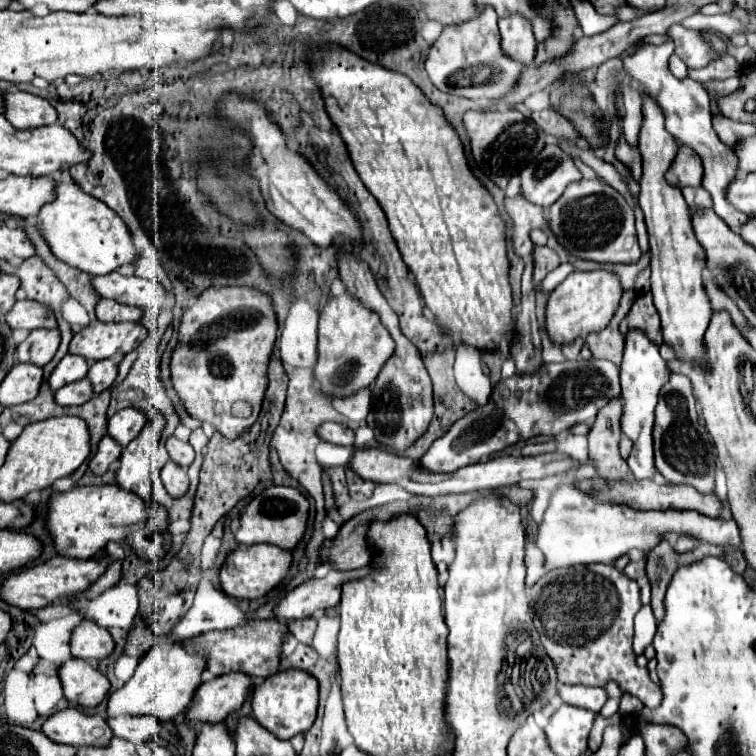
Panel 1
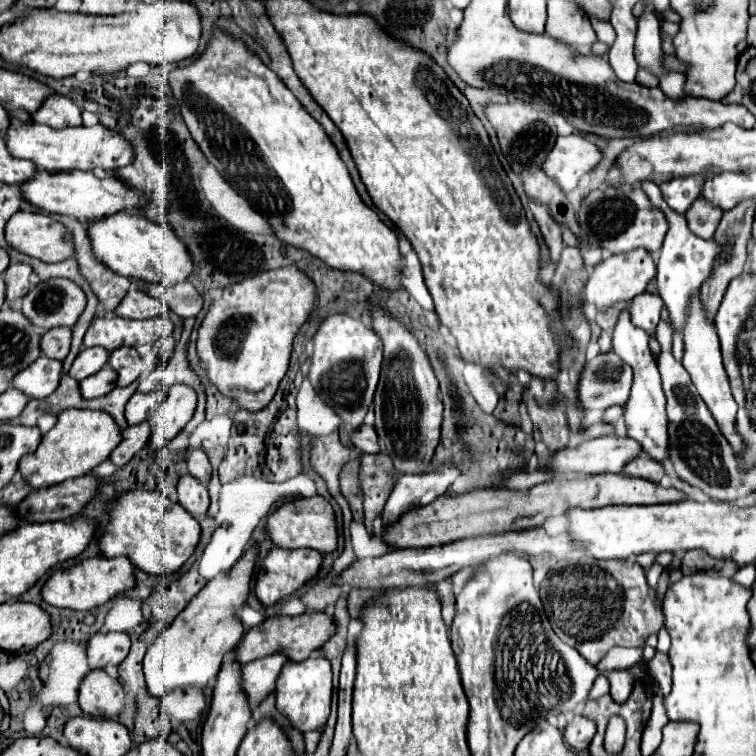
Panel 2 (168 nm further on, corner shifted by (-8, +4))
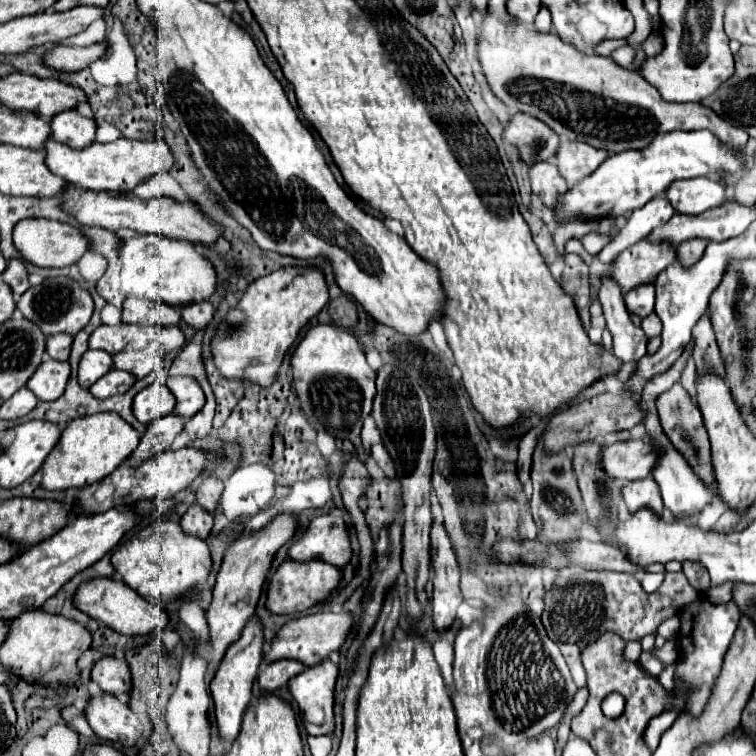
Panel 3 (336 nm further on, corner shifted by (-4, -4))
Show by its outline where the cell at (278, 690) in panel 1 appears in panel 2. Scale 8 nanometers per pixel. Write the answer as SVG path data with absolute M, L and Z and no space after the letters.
M308 658L302 662L288 662L280 672L276 682L276 706L288 716L292 726L300 732L320 730L324 728L330 716L330 700L332 700L332 668L328 658Z

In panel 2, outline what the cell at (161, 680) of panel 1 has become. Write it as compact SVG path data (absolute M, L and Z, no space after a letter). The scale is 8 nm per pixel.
M250 548L228 572L216 576L214 580L210 580L196 598L190 600L190 604L176 616L176 620L154 640L154 644L150 646L150 650L146 652L144 658L144 676L146 676L146 684L148 684L148 692L156 698L164 698L168 692L176 690L176 688L188 688L188 686L196 686L196 688L204 688L212 676L218 674L222 658L226 652L234 650L238 640L244 636L244 626L236 616L236 610L242 608L248 600L250 594L250 580L254 574L254 564L256 564L256 556L258 556L258 548Z

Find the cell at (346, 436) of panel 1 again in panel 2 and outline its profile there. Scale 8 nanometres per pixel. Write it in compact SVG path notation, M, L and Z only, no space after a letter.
M362 426L360 430L352 432L352 442L356 448L360 448L366 454L378 454L380 452L380 444L378 444L378 434L374 430L374 426Z

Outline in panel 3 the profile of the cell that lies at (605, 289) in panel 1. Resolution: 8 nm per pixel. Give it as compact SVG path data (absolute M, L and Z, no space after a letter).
M640 240L616 256L610 278L620 286L622 294L628 294L628 290L634 290L636 286L652 284L674 258L676 254L670 244L648 244Z

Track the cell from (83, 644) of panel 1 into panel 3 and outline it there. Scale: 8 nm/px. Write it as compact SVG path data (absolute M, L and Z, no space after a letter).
M102 656L92 668L92 680L110 694L126 694L130 690L130 670L124 658Z

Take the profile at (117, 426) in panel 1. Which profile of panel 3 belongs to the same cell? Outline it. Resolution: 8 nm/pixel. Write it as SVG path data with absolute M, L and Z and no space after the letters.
M154 382L152 386L148 386L136 394L132 412L138 422L150 424L160 416L170 414L174 410L174 404L176 404L176 400L174 400L172 392L168 390L168 386L162 382Z

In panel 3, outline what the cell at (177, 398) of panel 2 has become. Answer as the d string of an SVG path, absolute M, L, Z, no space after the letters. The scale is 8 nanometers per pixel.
M170 376L168 388L176 396L176 410L174 414L180 414L180 418L188 420L192 418L202 406L204 406L204 392L196 384L194 378L188 376Z

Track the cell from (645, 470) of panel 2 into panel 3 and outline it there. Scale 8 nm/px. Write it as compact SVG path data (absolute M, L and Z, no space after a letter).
M652 476L648 478L640 478L636 482L628 482L624 488L622 488L622 496L628 504L628 510L630 512L636 512L638 508L642 506L648 506L650 510L654 510L658 516L662 516L662 498L660 498L660 490L658 490L658 484L654 482Z

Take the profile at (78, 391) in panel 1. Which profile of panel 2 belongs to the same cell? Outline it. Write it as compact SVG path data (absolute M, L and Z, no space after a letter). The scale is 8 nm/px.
M102 368L98 374L90 376L90 378L84 378L80 382L80 390L82 390L82 396L84 398L98 398L98 396L104 396L108 394L110 390L114 390L116 386L116 378L118 374L112 370L112 368Z

